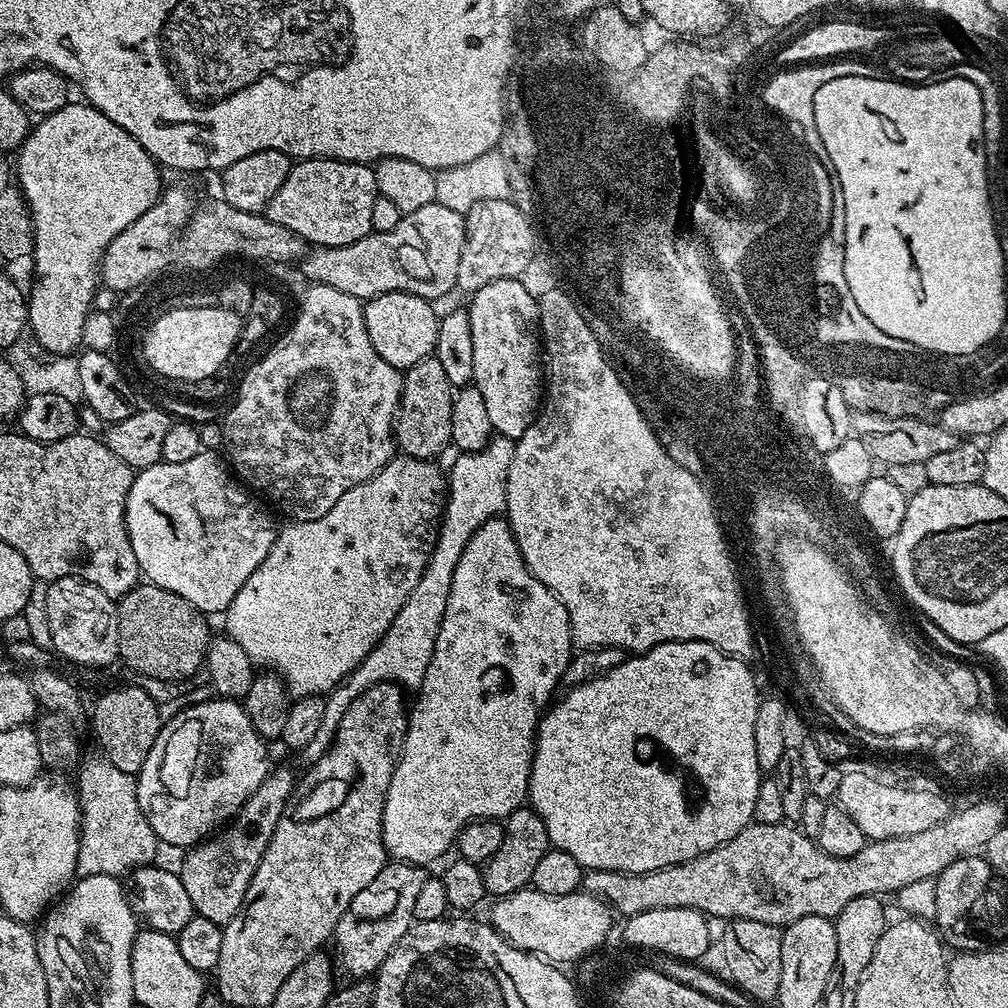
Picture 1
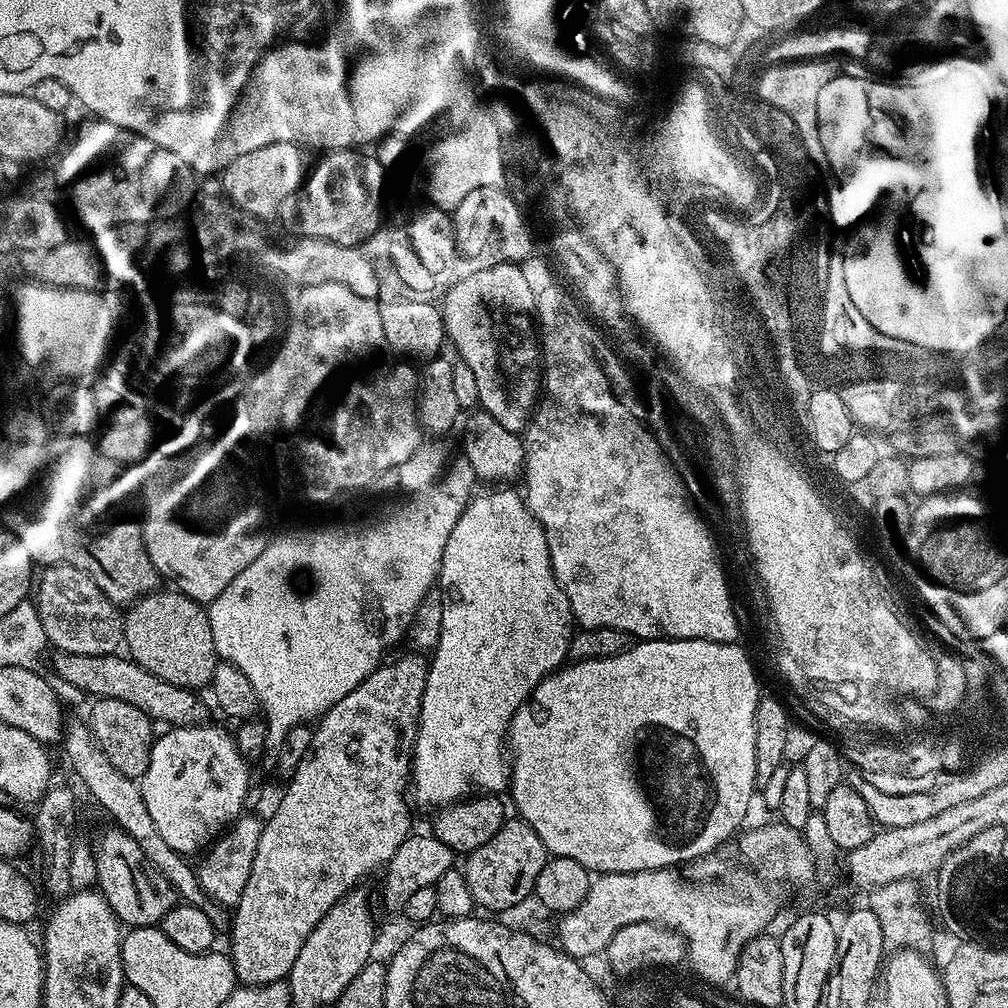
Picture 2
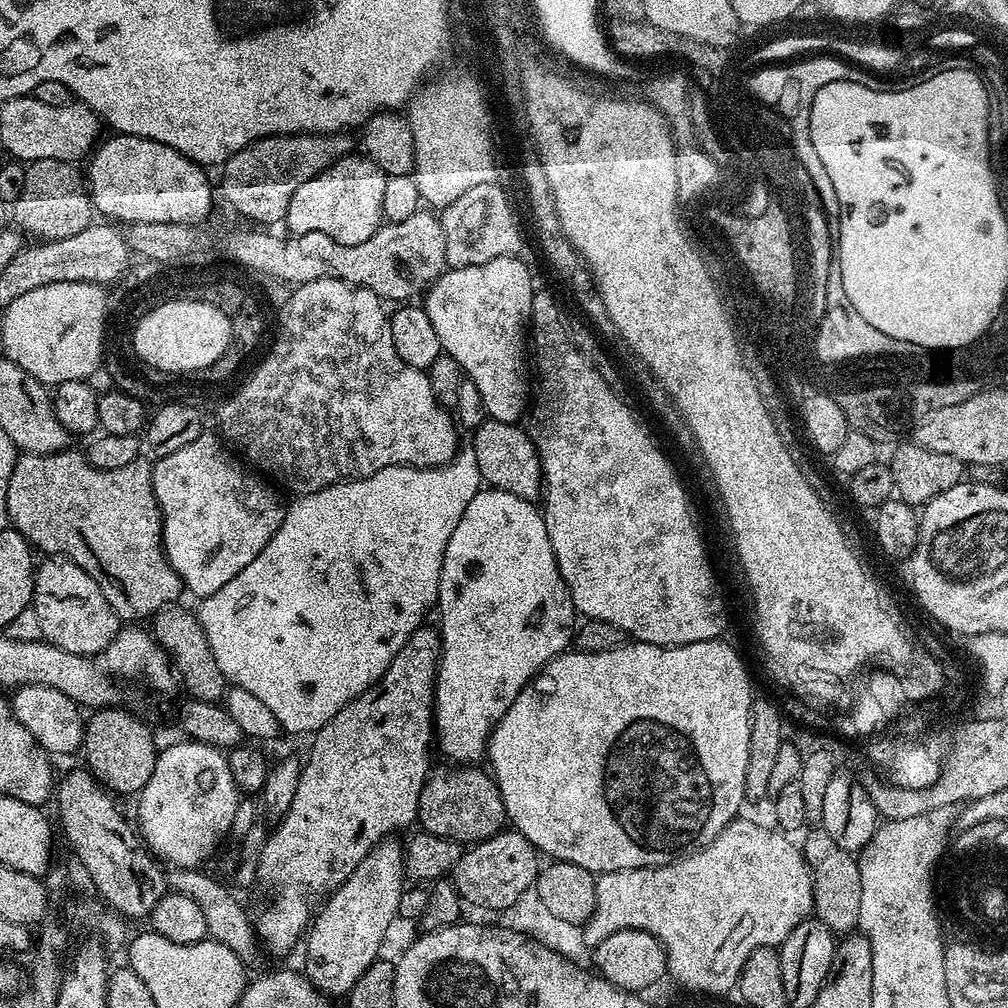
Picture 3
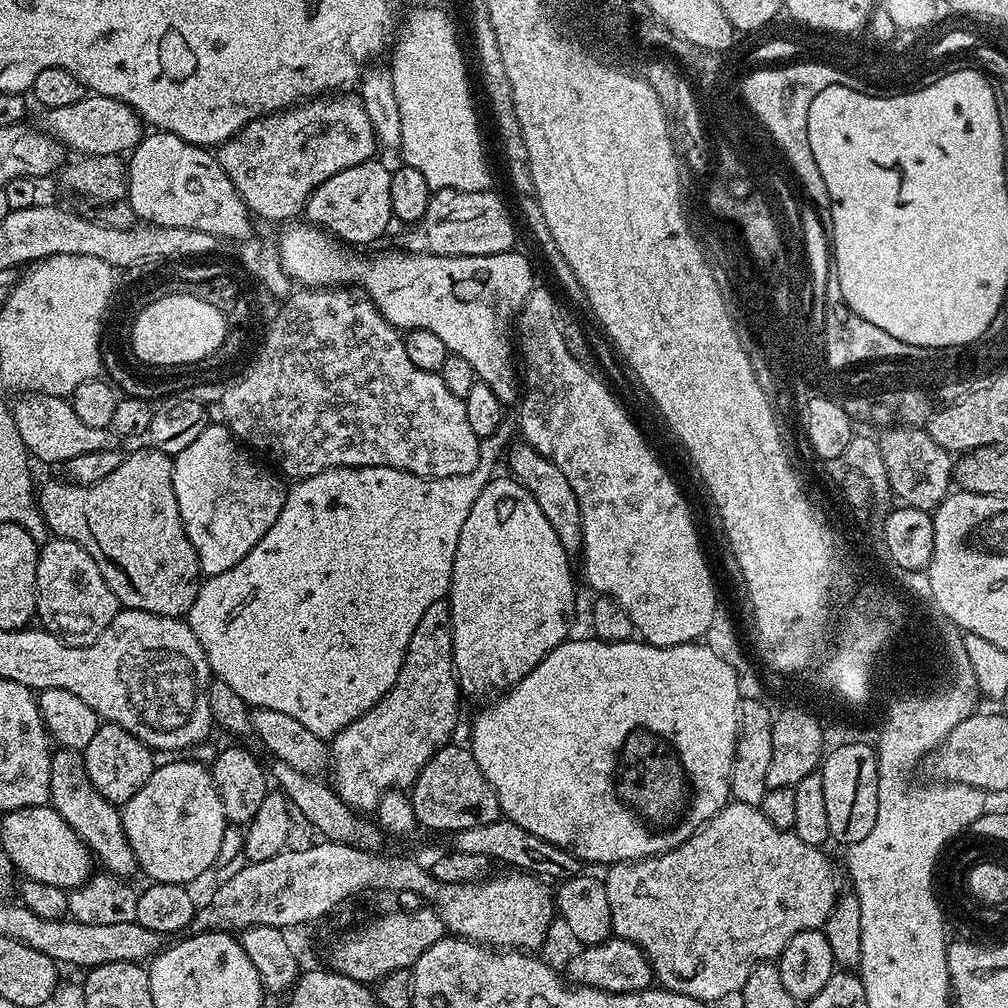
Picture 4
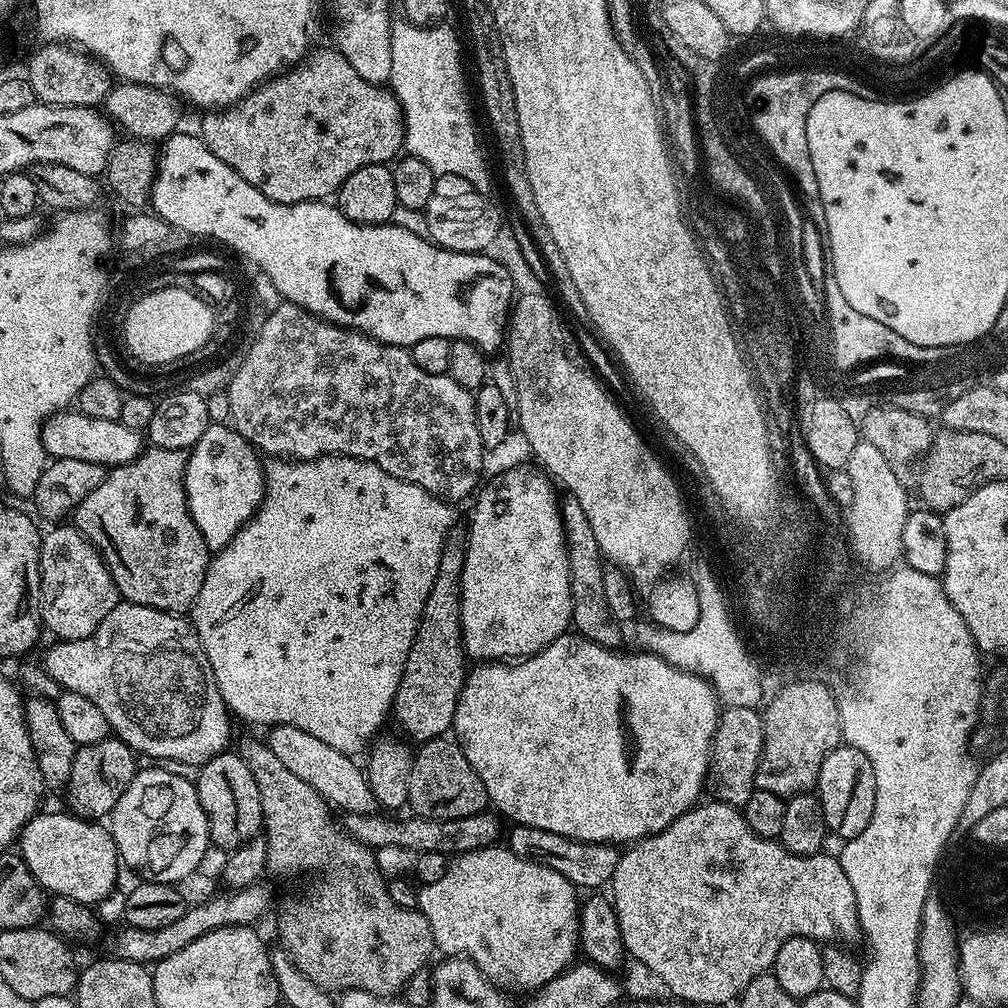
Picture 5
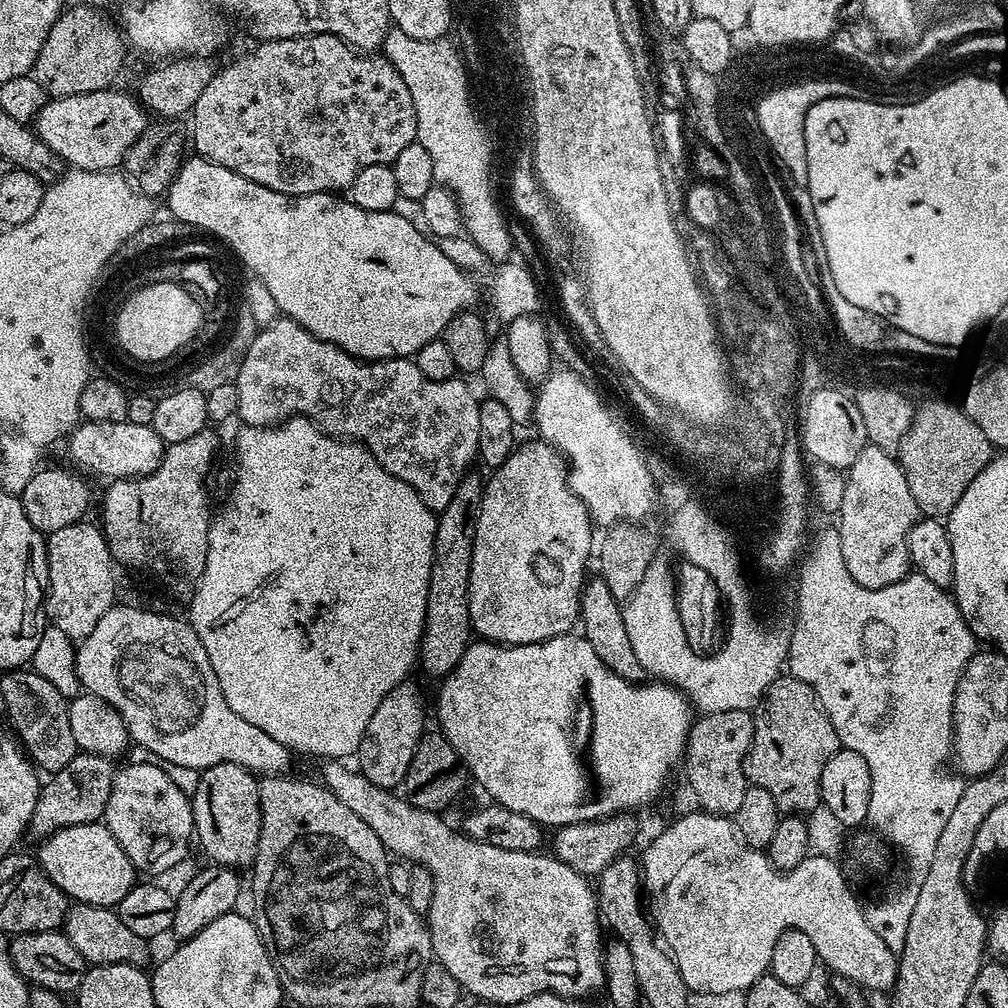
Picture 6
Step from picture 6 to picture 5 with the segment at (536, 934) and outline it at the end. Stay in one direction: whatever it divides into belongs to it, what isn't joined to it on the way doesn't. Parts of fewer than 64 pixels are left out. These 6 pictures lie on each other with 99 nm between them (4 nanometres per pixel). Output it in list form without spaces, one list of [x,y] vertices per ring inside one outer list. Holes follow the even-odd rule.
[[[278,724],[267,729],[266,743],[270,750],[286,766],[306,782],[319,796],[323,796],[329,805],[342,808],[343,813],[373,814],[378,805],[372,787],[363,767],[355,764],[353,757],[342,750],[334,750],[334,746],[326,746],[322,738],[314,738],[314,734],[306,734],[306,730],[298,730],[298,726]],[[337,804],[337,805],[336,805]],[[493,846],[459,853],[438,881],[440,884],[434,882],[436,888],[432,888],[432,892],[419,889],[424,894],[424,906],[418,911],[430,922],[433,945],[439,951],[441,948],[445,957],[464,956],[473,960],[487,980],[501,989],[539,990],[571,968],[577,959],[580,943],[578,889],[562,878],[558,870],[514,854],[506,846]]]

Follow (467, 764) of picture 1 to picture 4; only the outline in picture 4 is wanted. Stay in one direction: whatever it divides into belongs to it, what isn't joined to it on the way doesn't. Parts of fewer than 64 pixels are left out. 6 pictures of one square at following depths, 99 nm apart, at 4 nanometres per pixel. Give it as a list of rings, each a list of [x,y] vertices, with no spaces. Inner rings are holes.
[[[503,474],[497,478],[489,479],[488,484],[482,490],[482,494],[478,494],[478,498],[474,502],[474,506],[470,506],[470,514],[466,514],[466,522],[462,522],[462,534],[458,538],[458,546],[456,553],[452,559],[452,583],[450,585],[450,607],[452,609],[452,645],[454,646],[454,666],[456,667],[456,681],[460,683],[460,691],[465,697],[480,696],[483,692],[495,693],[497,690],[507,690],[520,681],[526,674],[530,674],[530,670],[534,670],[534,666],[538,666],[545,660],[549,654],[558,647],[559,644],[564,643],[569,639],[570,632],[568,632],[568,623],[572,620],[572,611],[576,608],[576,584],[572,581],[572,564],[570,561],[570,553],[562,546],[562,542],[558,538],[558,534],[554,530],[554,526],[550,526],[550,522],[546,522],[546,514],[542,512],[542,506],[538,506],[538,502],[530,494],[530,490],[526,490],[517,482],[512,479],[511,475]]]

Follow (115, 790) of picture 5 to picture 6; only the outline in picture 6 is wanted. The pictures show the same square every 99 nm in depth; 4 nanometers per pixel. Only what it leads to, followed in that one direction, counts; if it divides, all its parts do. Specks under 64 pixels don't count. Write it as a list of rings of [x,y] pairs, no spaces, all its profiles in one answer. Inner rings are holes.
[[[77,751],[76,756],[70,758],[70,762],[66,762],[66,766],[62,766],[62,770],[51,773],[47,777],[46,783],[41,787],[40,797],[34,806],[34,814],[30,825],[31,835],[47,838],[52,833],[62,830],[66,826],[97,823],[103,817],[106,810],[106,802],[110,802],[110,790],[114,786],[114,778],[118,771],[117,765],[114,766],[112,764],[115,763],[107,756]]]

